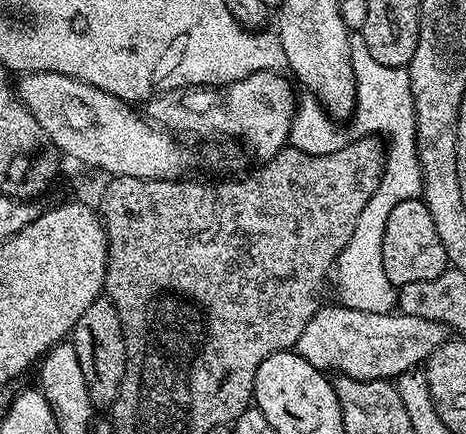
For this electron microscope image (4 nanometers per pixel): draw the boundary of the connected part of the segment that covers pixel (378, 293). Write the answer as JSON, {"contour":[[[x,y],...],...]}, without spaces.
{"contour":[[[356,32],[352,39],[352,67],[356,77],[356,134],[360,136],[382,136],[386,143],[384,156],[384,175],[374,192],[374,196],[362,208],[354,234],[346,248],[336,257],[334,278],[336,274],[336,294],[339,305],[358,312],[391,314],[398,306],[398,290],[386,280],[382,268],[382,236],[394,204],[402,200],[420,198],[424,189],[418,148],[416,147],[416,113],[414,96],[410,88],[410,76],[405,67],[390,68],[378,64],[366,48],[363,33]]]}

